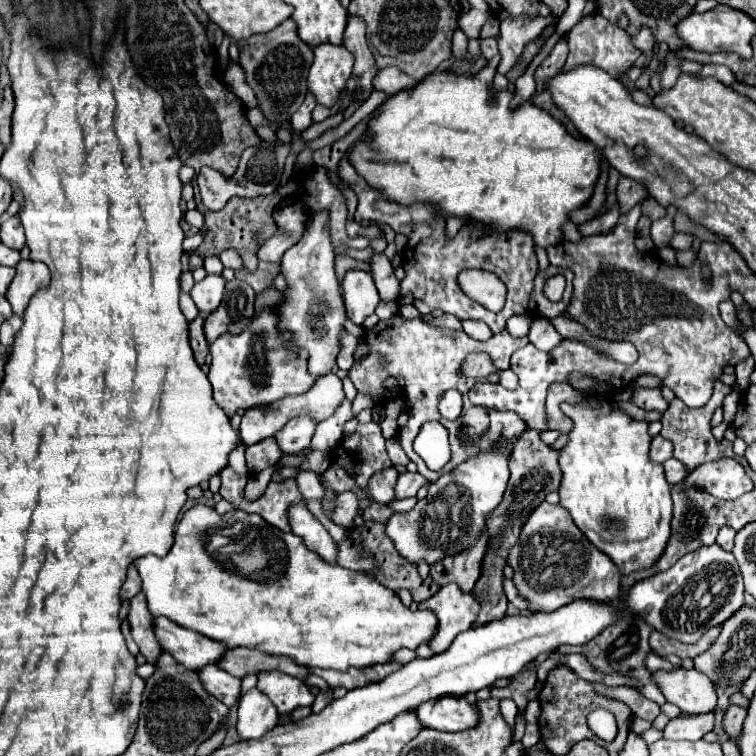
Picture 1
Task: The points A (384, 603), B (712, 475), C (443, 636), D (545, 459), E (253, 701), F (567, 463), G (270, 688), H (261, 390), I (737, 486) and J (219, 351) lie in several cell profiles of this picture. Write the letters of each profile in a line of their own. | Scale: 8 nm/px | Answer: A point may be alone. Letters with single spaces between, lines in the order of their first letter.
A
B I
C
D
E
F
G
H J

